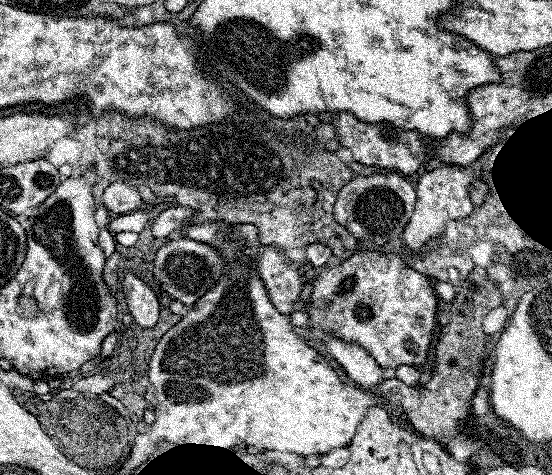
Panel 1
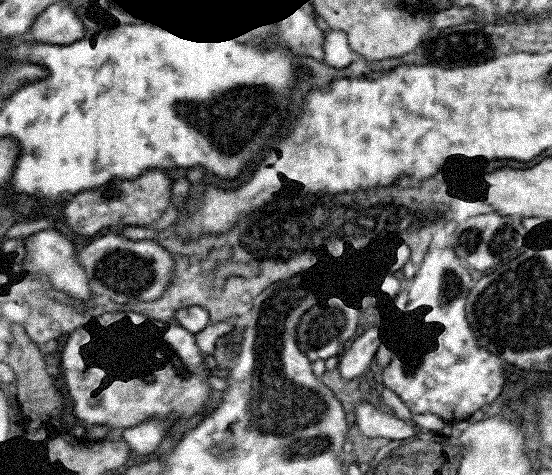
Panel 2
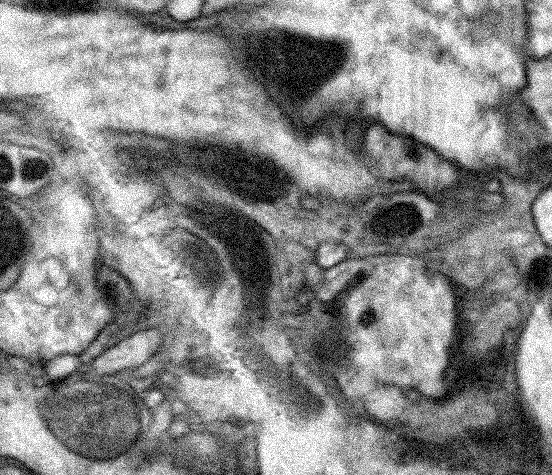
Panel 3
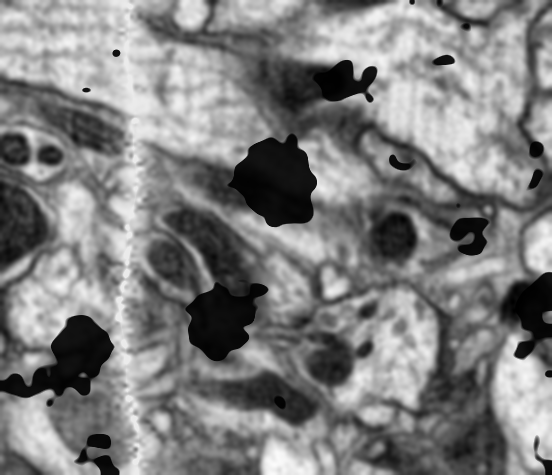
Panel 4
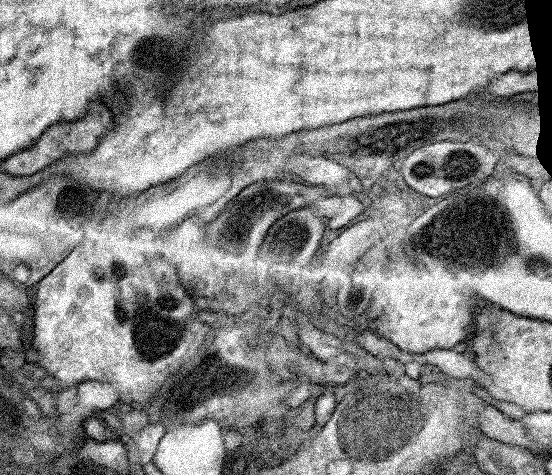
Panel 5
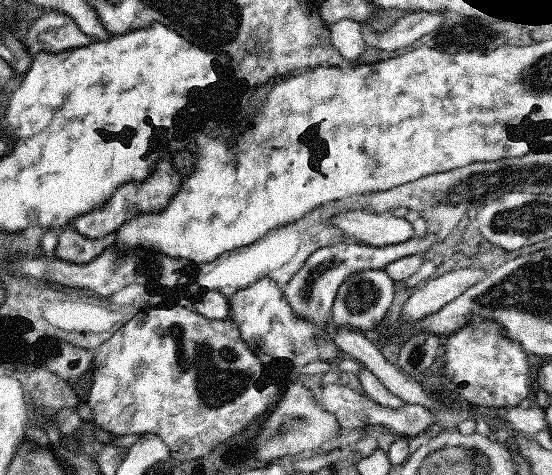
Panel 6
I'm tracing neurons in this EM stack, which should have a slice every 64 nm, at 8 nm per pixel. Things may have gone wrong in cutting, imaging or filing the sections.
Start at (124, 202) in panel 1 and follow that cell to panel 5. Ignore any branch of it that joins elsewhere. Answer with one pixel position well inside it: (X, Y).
(317, 171)

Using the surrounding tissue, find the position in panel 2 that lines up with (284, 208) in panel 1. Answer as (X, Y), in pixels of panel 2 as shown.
(238, 273)

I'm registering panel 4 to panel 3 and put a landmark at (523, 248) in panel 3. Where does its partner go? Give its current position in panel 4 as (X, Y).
(504, 275)

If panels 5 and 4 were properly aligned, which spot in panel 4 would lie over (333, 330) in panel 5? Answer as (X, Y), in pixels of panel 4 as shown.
(141, 344)

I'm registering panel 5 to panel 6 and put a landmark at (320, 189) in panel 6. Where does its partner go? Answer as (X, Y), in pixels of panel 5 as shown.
(251, 126)

